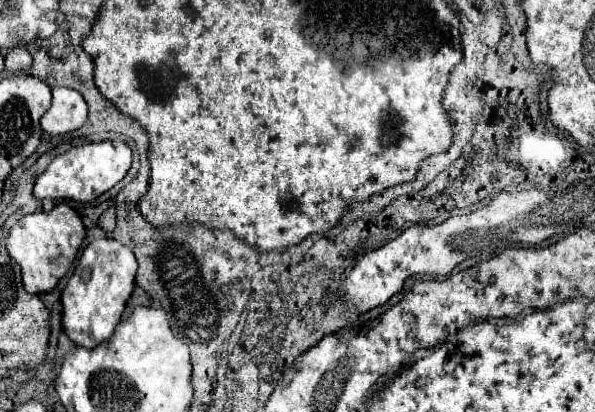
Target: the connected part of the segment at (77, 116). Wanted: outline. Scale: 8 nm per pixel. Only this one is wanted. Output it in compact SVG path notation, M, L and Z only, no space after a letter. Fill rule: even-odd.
M53 88L53 104L41 118L41 128L51 134L67 134L87 122L87 104L73 88Z

